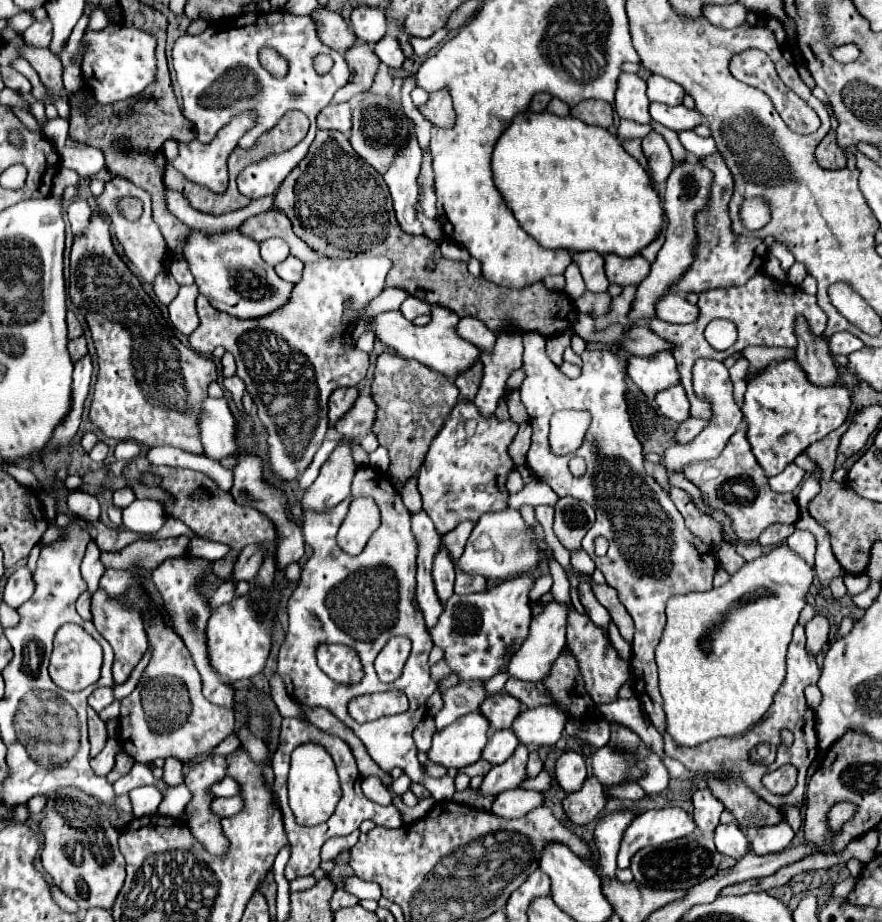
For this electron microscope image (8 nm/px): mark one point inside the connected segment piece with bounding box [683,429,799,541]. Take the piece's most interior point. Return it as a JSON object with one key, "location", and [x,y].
{"location":[734,482]}

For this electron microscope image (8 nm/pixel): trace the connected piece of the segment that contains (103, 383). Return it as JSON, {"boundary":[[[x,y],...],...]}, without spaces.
{"boundary":[[[99,213],[91,217],[91,225],[83,233],[83,237],[75,237],[73,241],[69,295],[83,311],[97,349],[99,373],[89,411],[91,421],[111,439],[137,441],[145,447],[171,445],[191,451],[195,455],[203,455],[197,421],[201,413],[201,399],[207,399],[207,385],[217,379],[215,363],[195,353],[175,337],[159,307],[151,301],[151,297],[143,291],[139,279],[115,253],[109,235],[109,223]]]}

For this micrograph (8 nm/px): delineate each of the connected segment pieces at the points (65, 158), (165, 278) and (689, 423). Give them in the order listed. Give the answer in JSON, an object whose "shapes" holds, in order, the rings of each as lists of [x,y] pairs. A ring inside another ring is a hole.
{"shapes":[[[[63,147],[59,151],[59,159],[63,167],[75,169],[79,175],[95,175],[105,168],[105,158],[103,153],[95,147]]],[[[163,271],[157,275],[153,284],[153,291],[163,305],[169,305],[173,301],[173,297],[177,295],[177,281],[173,281],[173,277]]],[[[687,419],[685,423],[681,423],[679,425],[679,429],[677,429],[677,433],[675,433],[675,437],[677,437],[677,441],[679,443],[687,443],[689,439],[693,439],[693,437],[697,437],[705,427],[709,425],[709,421],[699,421],[699,419]]]]}

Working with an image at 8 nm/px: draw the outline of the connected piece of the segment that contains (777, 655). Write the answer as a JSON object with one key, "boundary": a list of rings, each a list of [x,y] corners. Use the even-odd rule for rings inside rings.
{"boundary":[[[787,545],[773,547],[767,555],[743,565],[731,579],[703,593],[677,595],[667,601],[665,631],[655,649],[659,689],[667,717],[665,733],[679,747],[697,747],[717,737],[733,737],[755,725],[769,709],[773,695],[785,679],[785,655],[793,627],[805,607],[815,569]]]}

